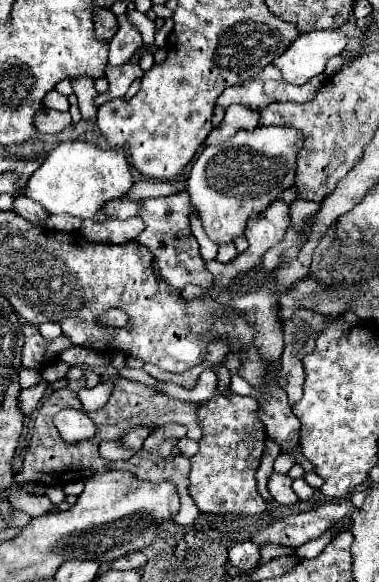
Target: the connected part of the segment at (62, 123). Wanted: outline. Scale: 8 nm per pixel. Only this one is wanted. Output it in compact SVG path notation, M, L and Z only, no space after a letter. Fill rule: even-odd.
M41 110L37 116L35 116L35 126L45 132L45 134L57 134L57 132L63 132L67 126L71 124L71 116L69 112L59 112L59 110Z

